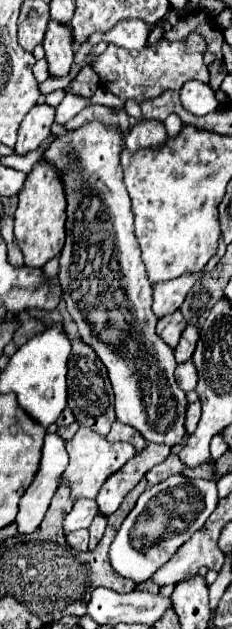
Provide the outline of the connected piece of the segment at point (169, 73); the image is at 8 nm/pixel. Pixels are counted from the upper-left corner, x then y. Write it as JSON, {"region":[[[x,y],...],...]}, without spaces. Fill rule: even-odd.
{"region":[[[192,34],[186,40],[186,44],[160,38],[152,46],[146,44],[140,50],[126,50],[122,46],[108,44],[104,54],[98,56],[98,60],[92,68],[98,72],[104,90],[112,92],[122,102],[128,98],[142,102],[146,98],[156,98],[164,90],[180,90],[184,80],[208,82],[210,74],[202,60],[202,52],[204,52],[204,40],[198,34]],[[186,46],[188,46],[188,50],[186,50]]]}

